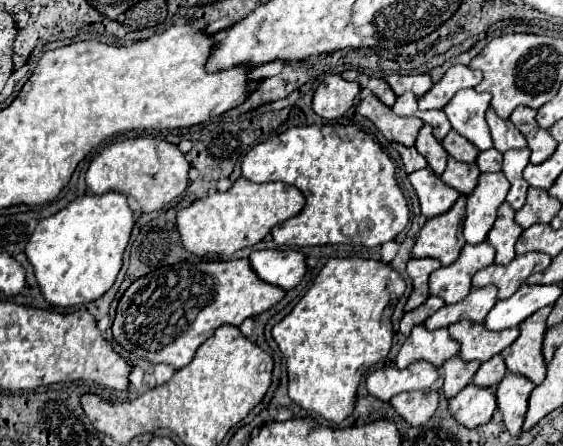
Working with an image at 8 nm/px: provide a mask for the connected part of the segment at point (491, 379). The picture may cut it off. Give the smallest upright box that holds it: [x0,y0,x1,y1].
[472,354,506,388]

